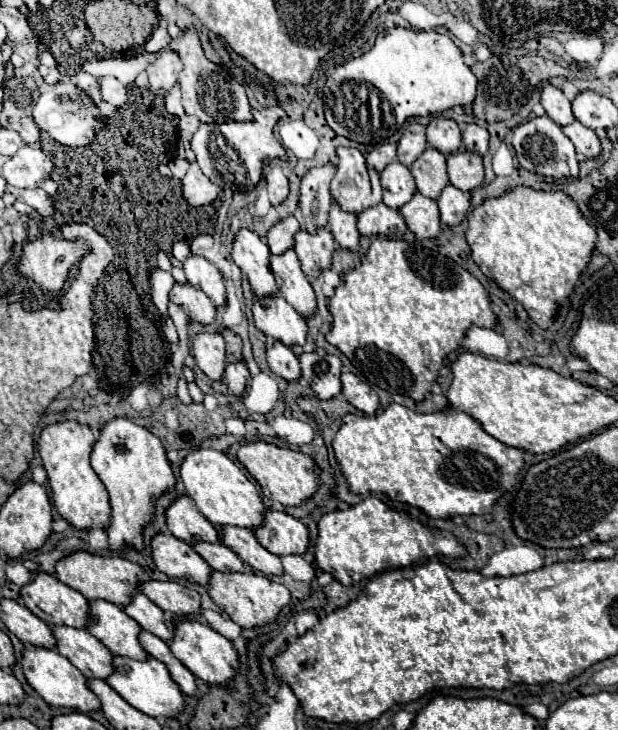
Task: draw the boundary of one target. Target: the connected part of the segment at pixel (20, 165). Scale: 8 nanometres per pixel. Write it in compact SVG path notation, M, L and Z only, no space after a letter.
M22 146L2 168L2 176L14 188L38 188L54 170L52 160L38 146Z

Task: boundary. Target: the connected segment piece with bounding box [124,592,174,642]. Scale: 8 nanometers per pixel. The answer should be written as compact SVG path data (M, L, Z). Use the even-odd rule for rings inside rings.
M136 592L134 594L132 602L128 606L124 606L124 612L130 618L134 618L144 630L152 632L154 636L158 636L158 638L162 638L166 642L174 634L174 628L172 628L172 624L166 622L164 612L152 600L148 600L142 592Z

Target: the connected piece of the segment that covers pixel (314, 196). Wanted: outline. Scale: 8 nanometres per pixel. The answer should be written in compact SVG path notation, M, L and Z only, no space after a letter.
M324 164L308 170L302 176L300 184L300 208L304 214L304 228L314 232L320 226L328 224L328 210L332 206L330 180L336 174L334 164Z

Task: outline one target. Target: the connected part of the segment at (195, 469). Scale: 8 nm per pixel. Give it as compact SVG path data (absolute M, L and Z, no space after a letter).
M198 448L190 452L182 466L180 476L186 488L186 494L196 502L196 508L212 522L220 526L242 526L256 528L264 522L262 500L254 488L254 484L246 478L246 474L224 454L214 448Z

